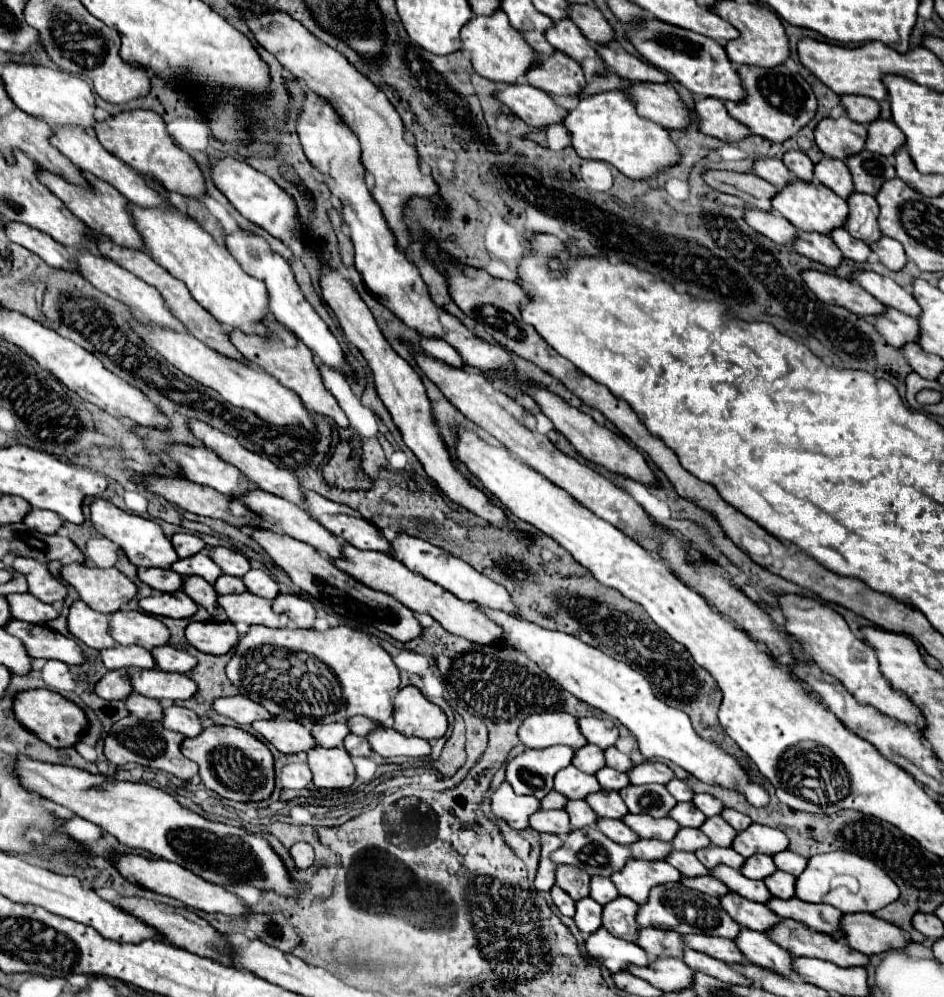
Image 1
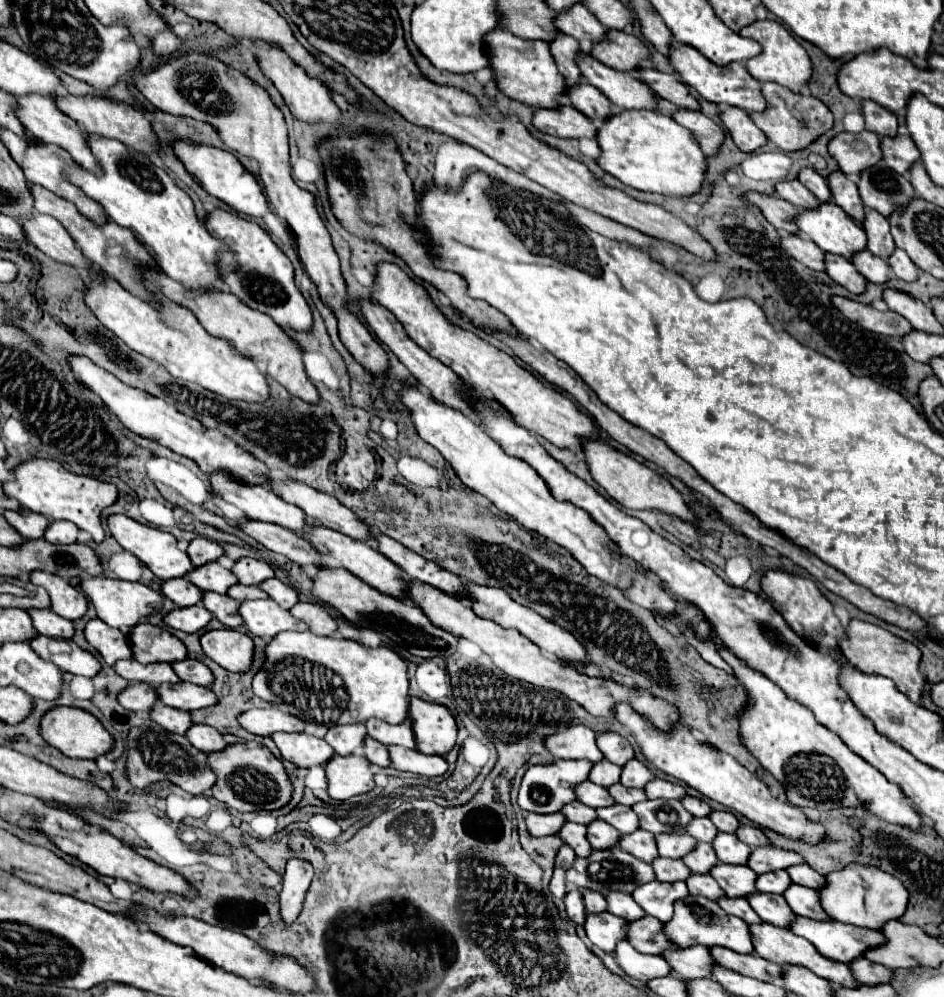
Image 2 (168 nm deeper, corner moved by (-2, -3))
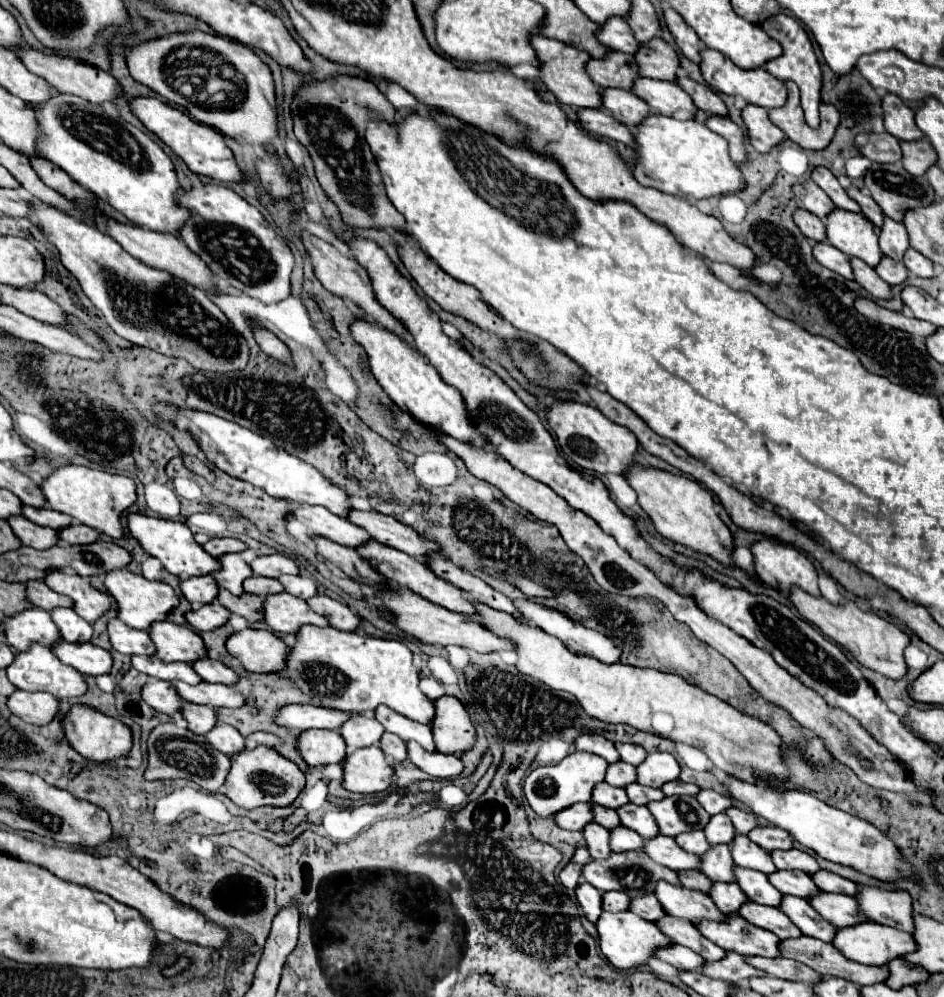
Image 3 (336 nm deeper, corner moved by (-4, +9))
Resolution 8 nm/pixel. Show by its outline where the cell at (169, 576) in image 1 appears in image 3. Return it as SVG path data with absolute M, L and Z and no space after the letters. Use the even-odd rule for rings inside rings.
M213 576L187 578L181 582L181 592L191 604L209 604L217 598L219 586Z

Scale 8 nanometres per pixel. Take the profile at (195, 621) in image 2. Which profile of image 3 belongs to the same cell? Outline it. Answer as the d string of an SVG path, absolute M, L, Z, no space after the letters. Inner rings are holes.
M211 602L211 604L205 604L197 610L187 612L185 618L195 630L211 632L211 630L217 630L217 628L225 626L231 618L231 612L225 606L221 606L219 602Z

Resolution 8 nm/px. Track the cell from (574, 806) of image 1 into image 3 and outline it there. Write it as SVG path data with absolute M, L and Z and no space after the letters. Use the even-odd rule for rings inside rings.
M619 826L611 830L611 850L613 852L643 850L643 838L635 834L635 830L627 830L625 826Z

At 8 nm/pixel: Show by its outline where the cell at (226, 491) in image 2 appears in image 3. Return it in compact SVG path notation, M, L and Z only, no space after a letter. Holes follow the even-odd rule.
M297 504L293 518L307 524L319 536L325 536L325 538L329 538L341 546L347 546L347 548L359 548L371 540L367 530L351 524L345 518L331 514L323 506L307 506L307 504L301 506L301 504Z

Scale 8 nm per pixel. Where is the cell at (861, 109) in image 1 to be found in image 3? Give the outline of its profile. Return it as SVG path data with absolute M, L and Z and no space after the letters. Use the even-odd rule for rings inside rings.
M887 94L883 98L883 110L885 110L885 128L889 134L893 134L897 140L911 142L921 140L925 134L915 124L915 112L895 94Z

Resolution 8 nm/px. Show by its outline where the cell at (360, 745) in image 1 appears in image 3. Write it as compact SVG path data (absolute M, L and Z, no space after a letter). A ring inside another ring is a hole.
M385 732L381 738L381 750L393 760L393 762L401 762L407 760L407 744L391 732Z

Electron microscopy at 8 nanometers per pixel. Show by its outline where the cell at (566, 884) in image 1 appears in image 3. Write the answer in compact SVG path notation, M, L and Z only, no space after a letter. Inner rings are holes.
M605 892L603 894L603 910L607 912L619 912L619 910L629 910L631 898L623 892Z

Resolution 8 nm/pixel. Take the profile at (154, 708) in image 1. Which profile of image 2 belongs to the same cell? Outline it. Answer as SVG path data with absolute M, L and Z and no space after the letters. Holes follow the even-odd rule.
M157 700L157 706L153 706L153 710L149 712L151 720L157 722L161 728L169 730L169 732L177 732L177 734L185 734L187 728L193 724L189 712L183 710L173 710L169 706L165 706L163 702Z

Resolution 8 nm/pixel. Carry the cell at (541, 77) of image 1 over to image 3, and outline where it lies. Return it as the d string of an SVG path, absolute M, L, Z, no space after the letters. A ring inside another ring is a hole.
M607 88L603 90L603 106L625 126L639 126L643 118L651 114L651 108L633 92L619 90L619 88Z

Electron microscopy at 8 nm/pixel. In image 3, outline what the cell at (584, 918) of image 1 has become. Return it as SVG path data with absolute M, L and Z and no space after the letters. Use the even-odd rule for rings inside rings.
M603 912L597 922L597 930L601 952L605 954L609 964L621 972L637 970L639 966L649 964L649 960L655 956L655 950L675 944L667 936L663 936L663 932L659 932L659 928L653 922L647 922L631 912L615 912L615 914Z

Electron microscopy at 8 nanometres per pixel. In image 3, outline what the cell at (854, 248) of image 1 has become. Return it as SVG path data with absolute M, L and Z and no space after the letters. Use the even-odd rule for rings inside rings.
M887 256L879 262L879 266L875 268L875 272L877 272L885 282L889 282L891 286L903 284L903 282L909 278L909 270L905 268L905 264L903 264L903 262L895 262L895 260L887 258Z

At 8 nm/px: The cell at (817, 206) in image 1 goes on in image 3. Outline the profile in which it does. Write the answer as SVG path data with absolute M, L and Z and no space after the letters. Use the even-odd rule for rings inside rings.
M837 208L827 216L827 242L851 258L863 260L871 268L883 258L877 240L879 228L871 226L863 214L851 214Z

